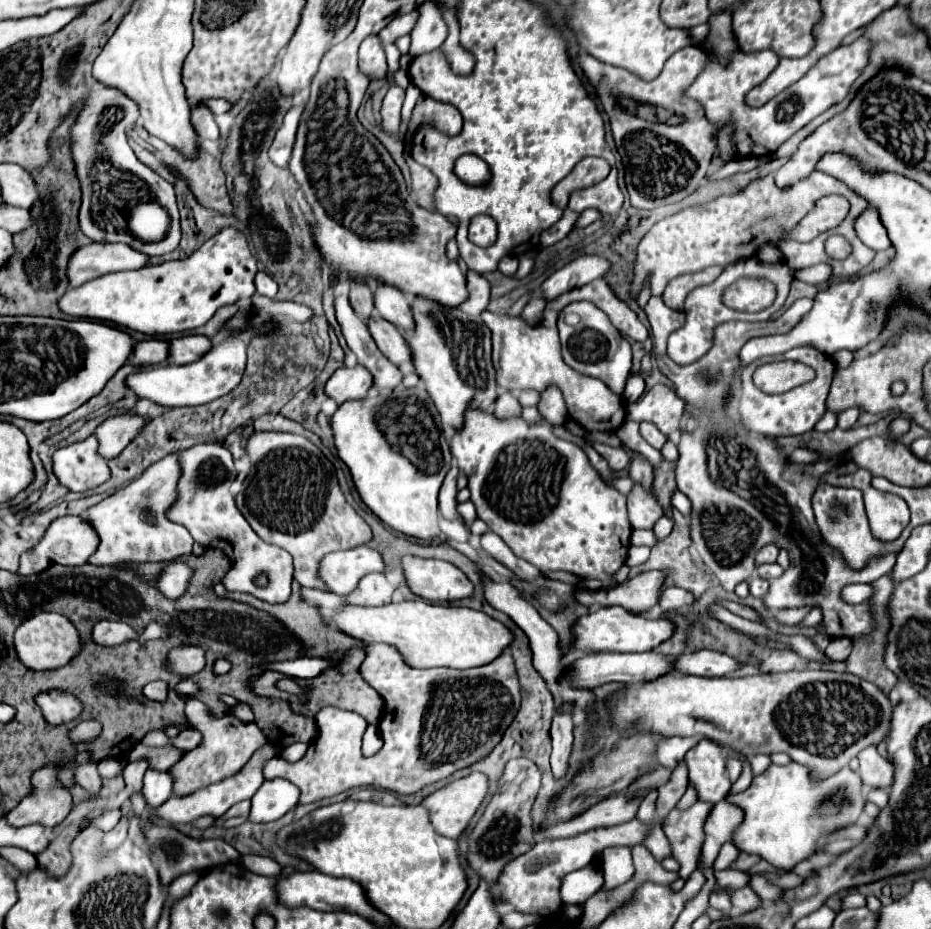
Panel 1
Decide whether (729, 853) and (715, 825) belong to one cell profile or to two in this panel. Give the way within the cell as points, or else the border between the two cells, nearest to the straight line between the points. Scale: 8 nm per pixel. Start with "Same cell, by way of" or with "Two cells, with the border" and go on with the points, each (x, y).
Two cells, with the border (712, 868), (713, 863), (715, 862), (715, 859), (717, 858), (719, 851), (721, 850), (721, 847), (725, 843), (731, 842)

